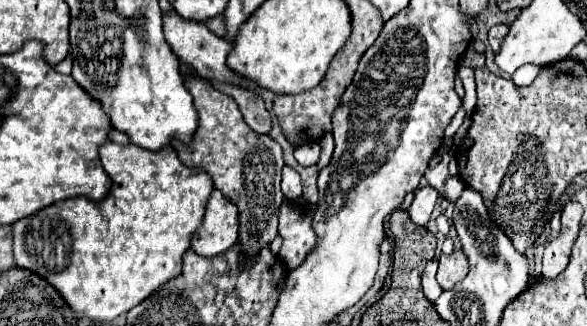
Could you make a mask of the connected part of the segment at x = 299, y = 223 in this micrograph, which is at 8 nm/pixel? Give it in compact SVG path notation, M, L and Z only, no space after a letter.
M285 199L281 205L279 235L283 239L279 259L283 259L287 271L297 269L319 243L311 225L311 215L303 209L303 205L291 199Z

